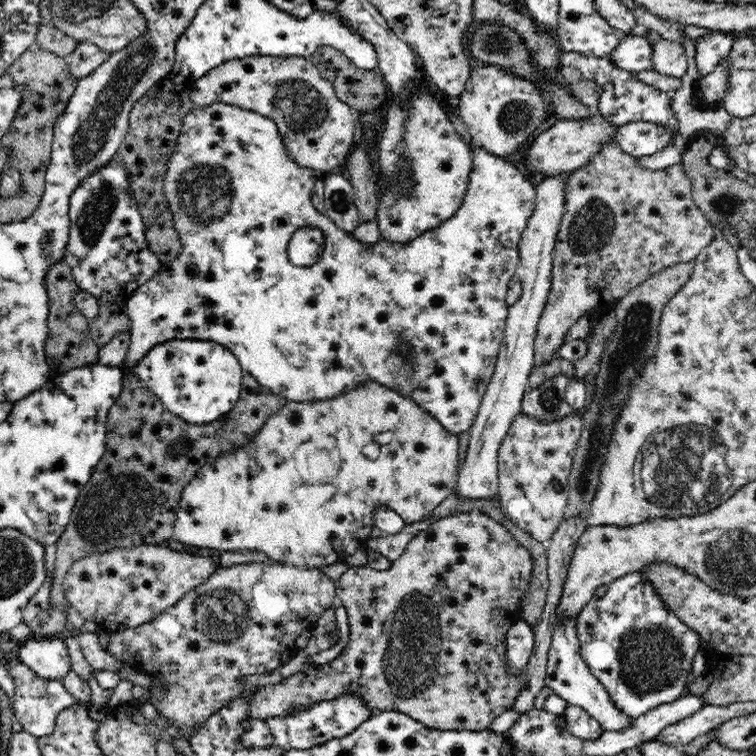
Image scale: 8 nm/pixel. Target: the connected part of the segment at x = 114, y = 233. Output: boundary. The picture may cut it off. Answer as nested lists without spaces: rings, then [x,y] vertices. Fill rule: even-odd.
[[[117,154],[76,187],[69,217],[69,241],[62,260],[68,263],[75,286],[94,295],[99,305],[126,304],[138,287],[156,276],[162,262],[146,243],[144,219]]]

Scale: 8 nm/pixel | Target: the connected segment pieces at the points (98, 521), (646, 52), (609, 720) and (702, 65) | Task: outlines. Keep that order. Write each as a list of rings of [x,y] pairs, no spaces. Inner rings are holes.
[[[122,369],[122,374],[123,389],[107,417],[107,444],[104,456],[94,470],[92,480],[86,484],[86,488],[82,488],[66,531],[56,543],[57,560],[51,582],[49,606],[63,606],[69,619],[68,624],[76,624],[78,628],[82,628],[85,620],[70,603],[66,602],[66,597],[62,594],[62,582],[74,561],[92,553],[108,552],[116,548],[144,544],[159,545],[162,541],[171,541],[183,488],[186,488],[190,480],[193,480],[206,464],[213,464],[223,453],[230,453],[246,445],[262,429],[270,416],[278,413],[288,403],[284,397],[270,393],[269,388],[263,388],[251,374],[244,372],[238,404],[226,416],[214,420],[212,424],[188,424],[169,412],[163,406],[163,402],[133,372]]]
[[[642,33],[626,35],[609,58],[618,69],[631,73],[644,72],[651,70],[653,47]]]
[[[558,614],[554,624],[551,646],[547,656],[547,669],[545,672],[545,686],[551,688],[554,694],[563,698],[569,705],[583,708],[593,716],[604,731],[618,732],[624,728],[632,727],[635,719],[622,714],[604,686],[591,674],[590,667],[581,657],[580,641],[577,637],[577,620],[575,617]]]
[[[708,31],[694,42],[696,48],[696,68],[699,76],[711,72],[715,66],[728,57],[733,45],[730,33]]]

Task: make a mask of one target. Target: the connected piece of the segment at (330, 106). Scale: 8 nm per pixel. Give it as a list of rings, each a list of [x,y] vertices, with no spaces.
[[[246,56],[224,62],[189,84],[187,94],[195,106],[231,104],[274,120],[290,159],[322,176],[345,164],[356,140],[354,110],[336,96],[332,83],[307,58]]]

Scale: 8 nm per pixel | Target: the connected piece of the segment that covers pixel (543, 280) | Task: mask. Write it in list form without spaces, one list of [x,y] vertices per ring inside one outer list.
[[[567,173],[546,176],[535,186],[535,207],[518,240],[518,268],[514,275],[522,281],[522,296],[509,307],[504,337],[499,348],[490,384],[481,402],[474,424],[469,430],[470,444],[459,471],[455,493],[464,500],[496,499],[499,494],[498,451],[516,416],[522,412],[522,401],[528,391],[529,376],[534,365],[534,340],[537,324],[545,307],[553,279],[553,252],[559,224],[565,211]]]

